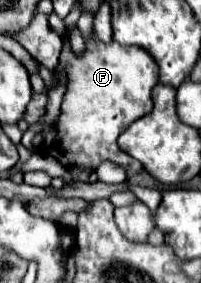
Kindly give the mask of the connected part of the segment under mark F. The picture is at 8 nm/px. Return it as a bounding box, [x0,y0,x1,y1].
[24,32,158,178]

